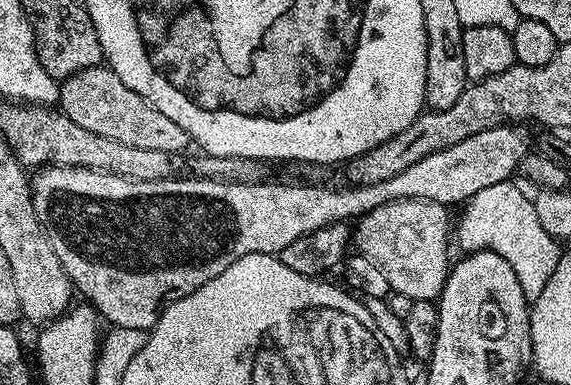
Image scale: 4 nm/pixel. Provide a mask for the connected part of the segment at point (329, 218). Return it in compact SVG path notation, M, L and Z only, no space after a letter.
M511 123L480 131L480 135L468 135L452 147L444 147L435 153L424 155L420 163L404 167L400 175L384 179L384 183L350 185L346 189L324 189L320 185L242 185L238 181L133 181L120 175L105 173L99 169L52 165L42 167L32 177L32 196L38 210L38 218L48 239L70 277L70 284L83 293L93 305L103 322L111 321L113 328L154 328L163 309L172 303L192 295L208 279L216 279L220 271L232 267L236 259L253 253L281 254L288 243L308 235L312 231L328 229L337 221L349 222L371 213L384 203L400 199L420 199L440 203L447 207L461 206L476 191L493 187L496 183L511 180L519 172L522 160L531 152L530 133L522 123Z

